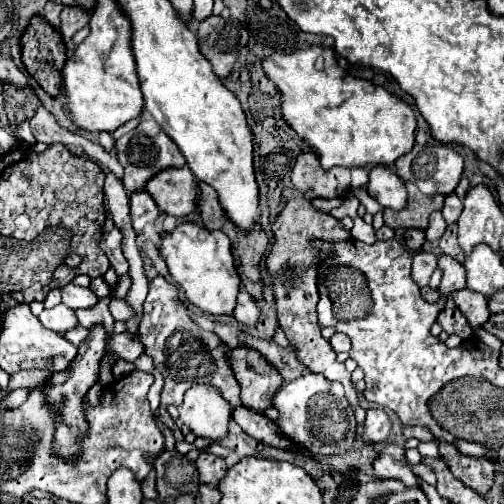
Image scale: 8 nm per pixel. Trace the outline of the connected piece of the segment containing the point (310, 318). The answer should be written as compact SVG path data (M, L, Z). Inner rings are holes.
M296 197L284 205L282 213L272 223L272 231L274 231L276 243L272 245L272 251L268 255L268 271L274 277L274 293L276 293L276 303L278 303L280 327L286 333L288 341L296 347L296 355L308 367L308 371L326 375L326 379L330 381L340 381L344 385L348 403L352 407L358 407L360 405L358 393L350 381L350 373L344 369L342 363L336 361L336 353L332 351L330 343L320 335L318 317L316 317L316 303L318 303L316 265L320 257L316 257L318 253L312 247L308 247L312 239L346 241L350 239L350 233L344 231L342 223L330 213L320 213L312 209L310 201L304 197Z

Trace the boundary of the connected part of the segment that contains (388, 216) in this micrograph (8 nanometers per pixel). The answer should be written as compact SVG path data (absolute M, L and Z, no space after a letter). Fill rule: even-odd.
M406 183L408 189L408 205L402 211L384 209L384 223L392 229L426 229L428 215L432 211L440 211L444 205L444 195L420 195L412 183Z

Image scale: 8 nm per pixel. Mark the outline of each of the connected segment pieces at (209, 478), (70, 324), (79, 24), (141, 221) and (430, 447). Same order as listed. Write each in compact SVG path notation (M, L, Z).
M202 453L196 459L196 467L198 467L200 483L210 483L210 485L216 485L228 471L226 461L222 457L216 457L210 453Z
M62 303L56 305L54 309L44 309L38 319L42 321L44 327L52 329L52 331L58 331L58 333L68 333L72 331L74 327L78 327L78 319L76 319L76 313L70 309L70 307L64 307Z
M64 7L60 19L62 19L60 33L62 33L62 37L68 41L68 39L72 39L72 35L74 35L78 29L82 29L82 27L88 25L90 15L88 15L88 11L80 11L80 7Z
M138 191L138 193L132 193L130 197L130 215L132 215L132 227L136 235L140 235L146 223L154 223L158 219L160 211L154 199L146 191Z
M434 439L430 442L421 442L417 449L419 450L422 457L432 457L436 458L439 457L439 450L438 450L439 440Z

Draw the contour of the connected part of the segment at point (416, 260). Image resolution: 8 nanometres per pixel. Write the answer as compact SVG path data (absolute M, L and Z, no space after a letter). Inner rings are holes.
M418 251L412 257L412 279L418 287L426 287L432 273L436 269L436 255L434 253L426 253L426 251Z

